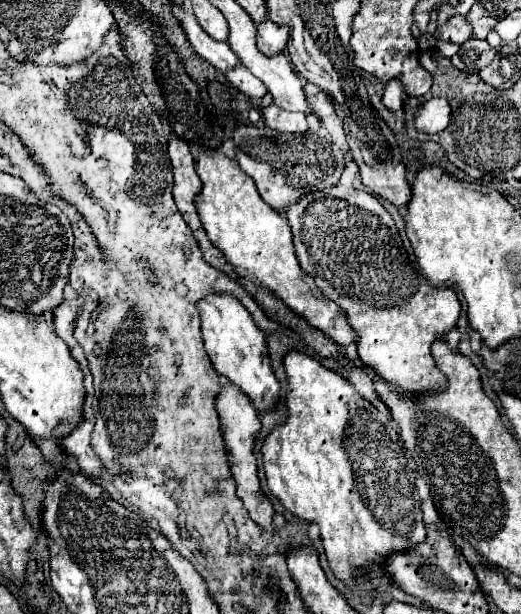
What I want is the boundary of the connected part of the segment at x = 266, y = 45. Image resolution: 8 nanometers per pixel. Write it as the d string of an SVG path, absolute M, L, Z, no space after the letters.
M262 21L258 23L258 49L264 53L264 55L278 55L286 49L288 45L288 29L278 25L278 23L272 23L272 21Z

